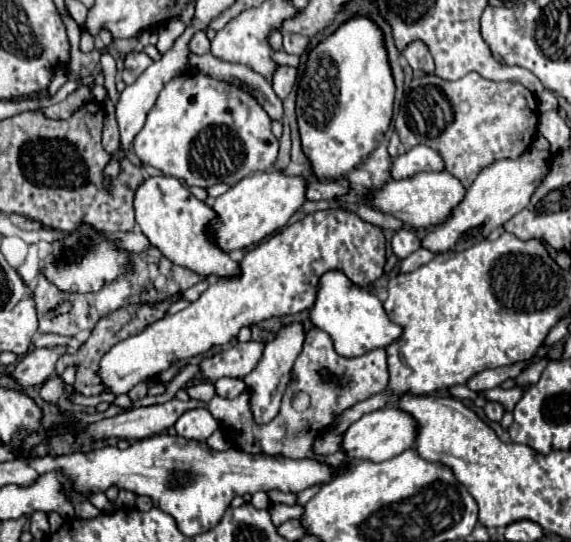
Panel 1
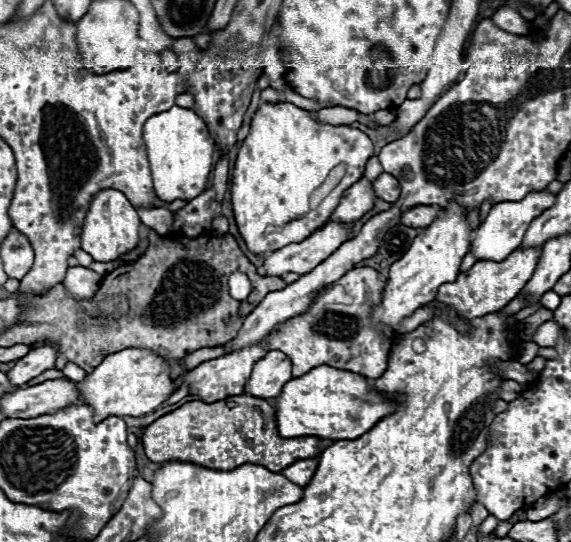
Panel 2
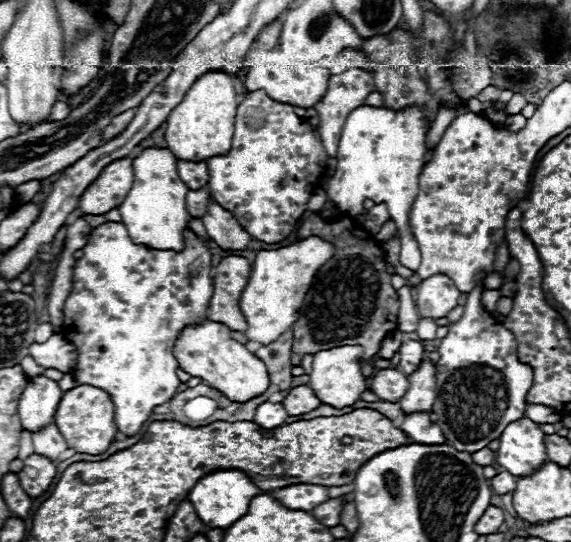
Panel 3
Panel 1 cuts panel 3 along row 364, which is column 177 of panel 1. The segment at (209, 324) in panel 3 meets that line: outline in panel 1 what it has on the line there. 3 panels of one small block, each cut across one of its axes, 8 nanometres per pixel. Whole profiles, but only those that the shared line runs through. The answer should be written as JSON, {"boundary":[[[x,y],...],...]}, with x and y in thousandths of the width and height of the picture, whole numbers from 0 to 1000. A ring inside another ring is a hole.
{"boundary":[[[270,325],[245,339],[235,365],[238,410],[252,435],[273,454],[298,483],[322,491],[354,513],[413,513],[420,509],[420,483],[406,480],[399,465],[378,454],[375,435],[361,417],[378,402],[378,391],[343,362],[336,362],[312,328],[301,325]]]}

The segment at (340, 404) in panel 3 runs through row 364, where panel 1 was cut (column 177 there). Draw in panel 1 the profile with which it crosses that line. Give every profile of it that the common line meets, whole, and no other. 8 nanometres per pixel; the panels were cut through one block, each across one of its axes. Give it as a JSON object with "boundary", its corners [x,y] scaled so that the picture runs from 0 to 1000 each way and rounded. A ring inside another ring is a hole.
{"boundary":[[[567,387],[532,399],[455,446],[424,480],[420,513],[368,509],[364,535],[322,572],[287,583],[256,601],[242,620],[228,620],[196,638],[175,664],[172,694],[186,723],[224,727],[238,708],[259,705],[294,683],[308,664],[350,657],[371,638],[399,635],[424,601],[441,601],[476,583],[518,579],[546,568],[557,513],[574,498],[602,502],[623,528],[644,531],[673,506],[673,432],[662,417],[634,410],[606,387]]]}

